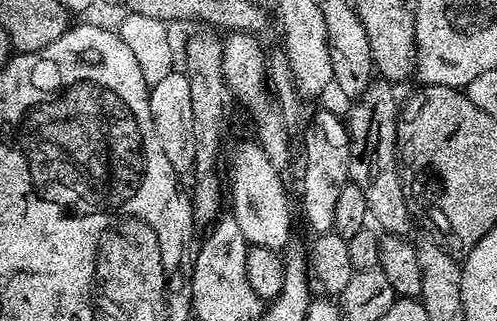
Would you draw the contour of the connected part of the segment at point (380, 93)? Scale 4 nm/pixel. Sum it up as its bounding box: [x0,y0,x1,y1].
[346,78,412,235]

